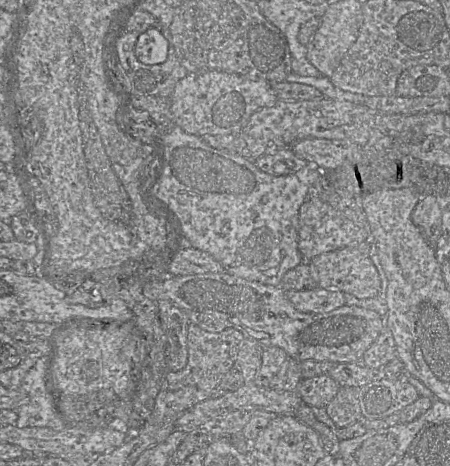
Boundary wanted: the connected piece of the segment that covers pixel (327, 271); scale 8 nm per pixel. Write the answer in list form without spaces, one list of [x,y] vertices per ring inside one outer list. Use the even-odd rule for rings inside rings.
[[[357,248],[322,253],[309,263],[316,271],[321,288],[339,290],[358,299],[373,298],[380,292],[381,279],[375,265]]]

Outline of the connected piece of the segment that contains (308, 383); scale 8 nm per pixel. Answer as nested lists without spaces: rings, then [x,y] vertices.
[[[328,374],[302,379],[296,389],[306,405],[324,408],[339,391],[339,384]]]

